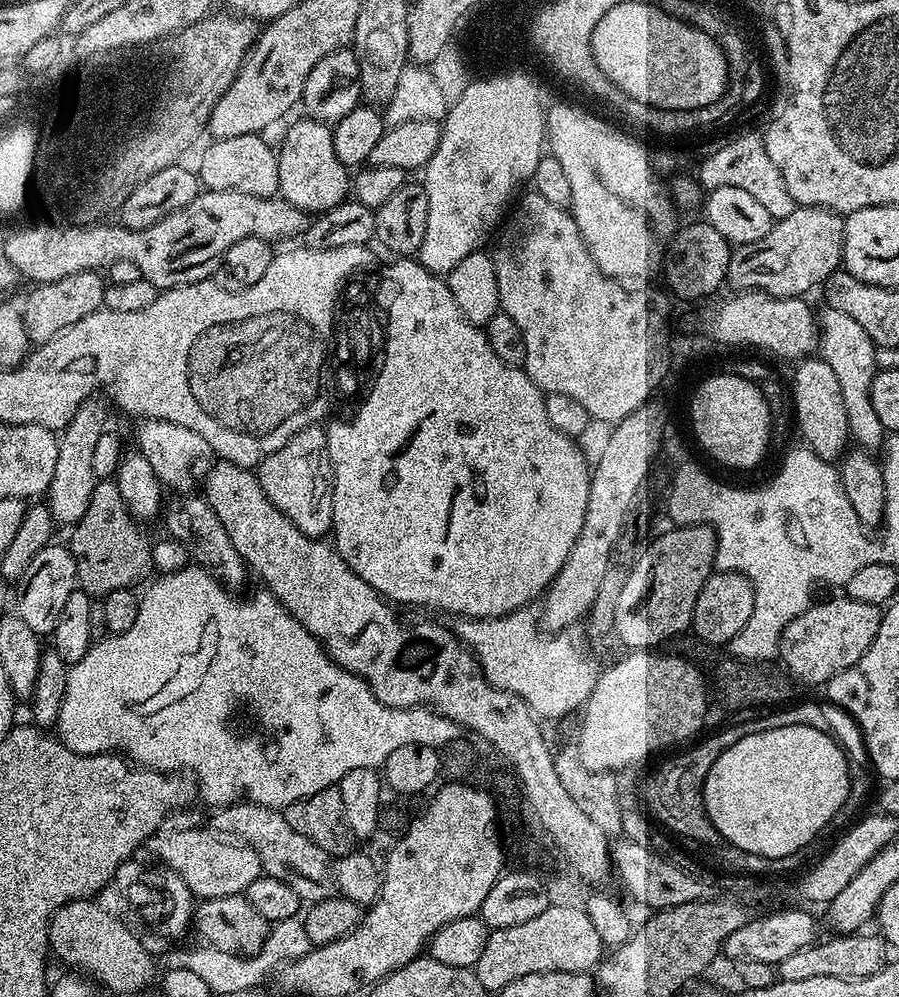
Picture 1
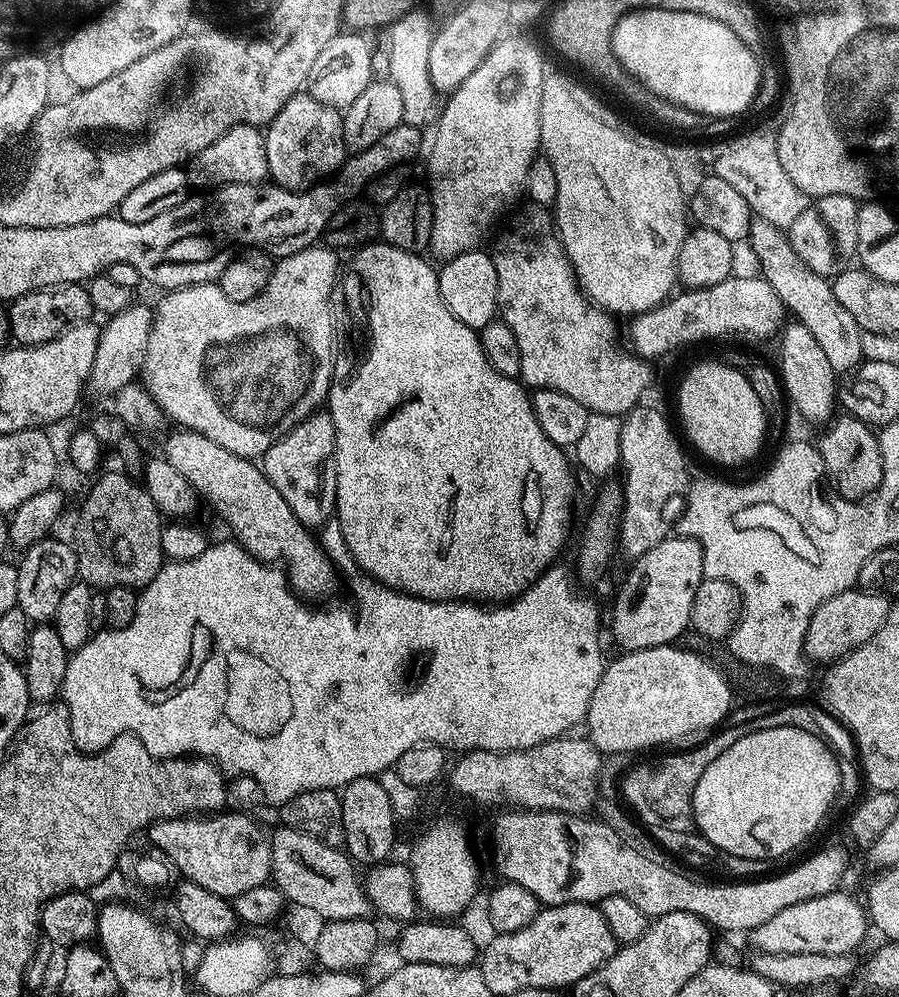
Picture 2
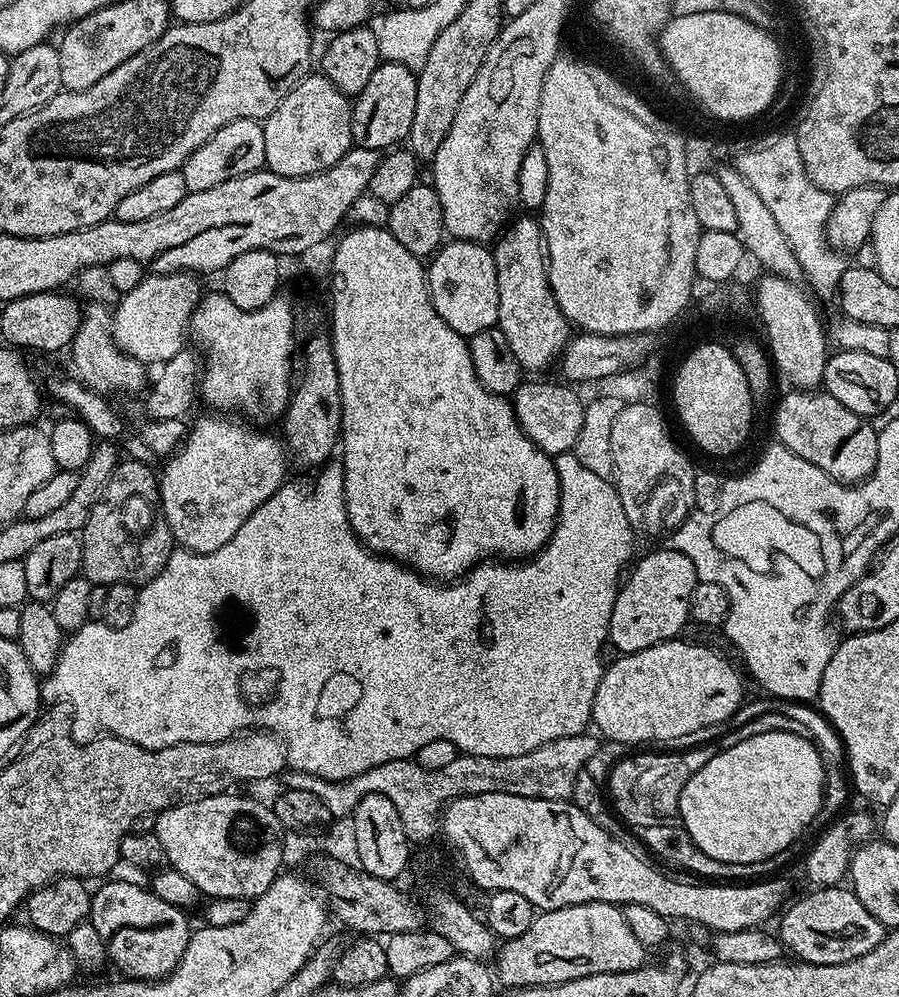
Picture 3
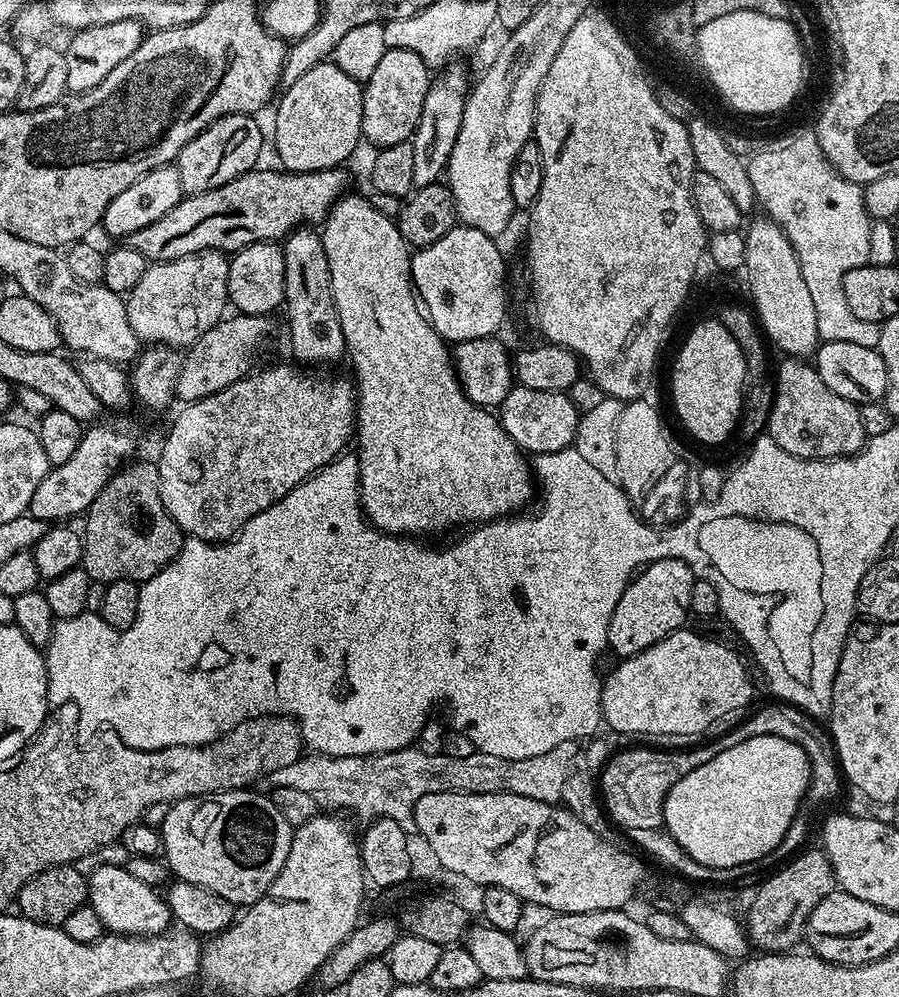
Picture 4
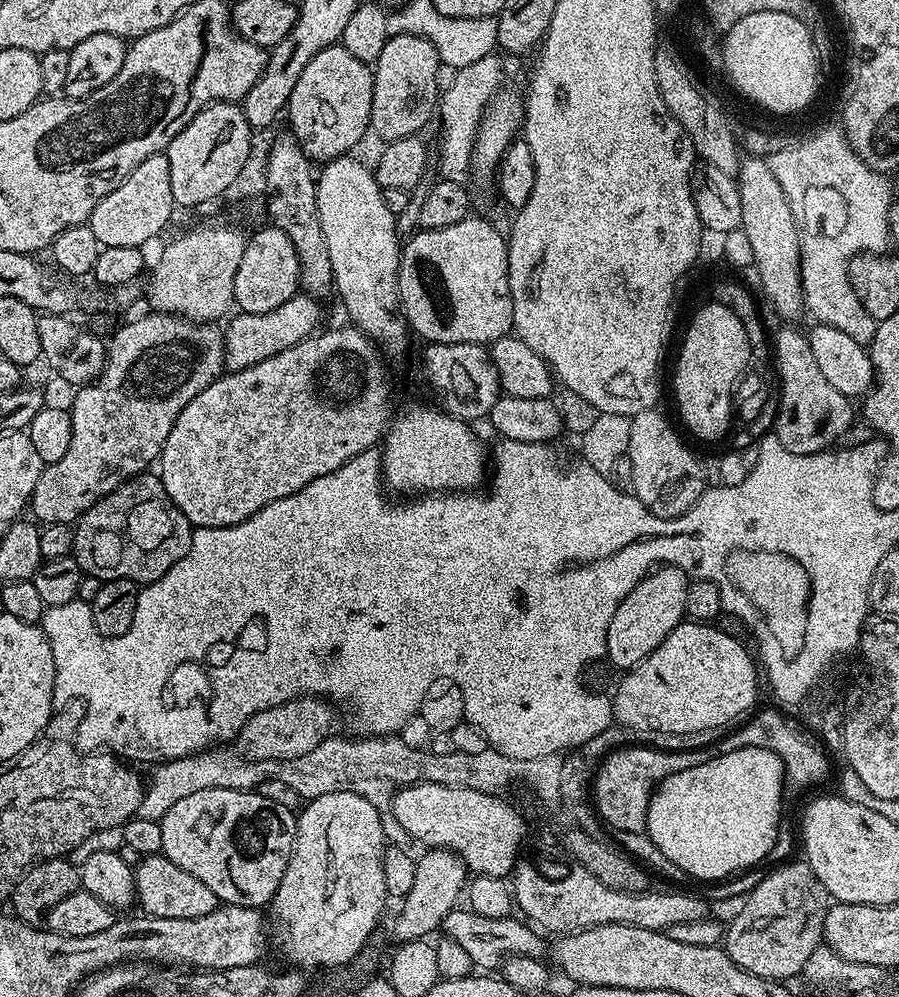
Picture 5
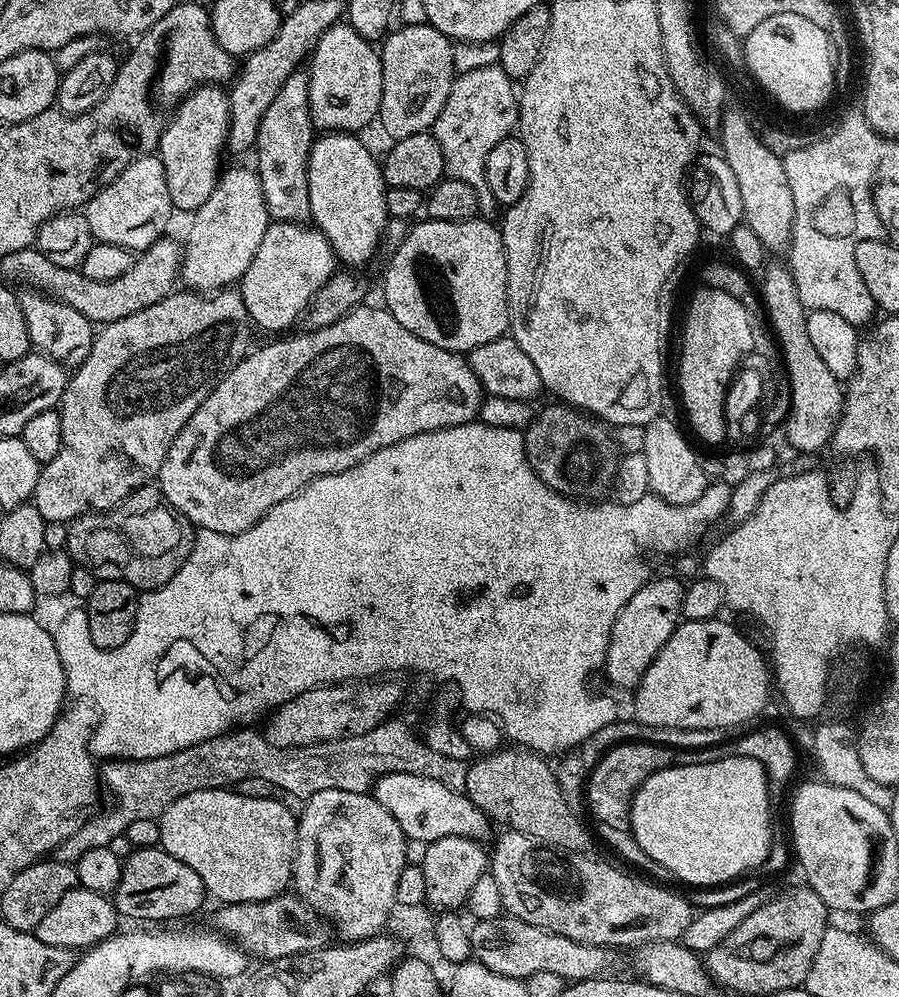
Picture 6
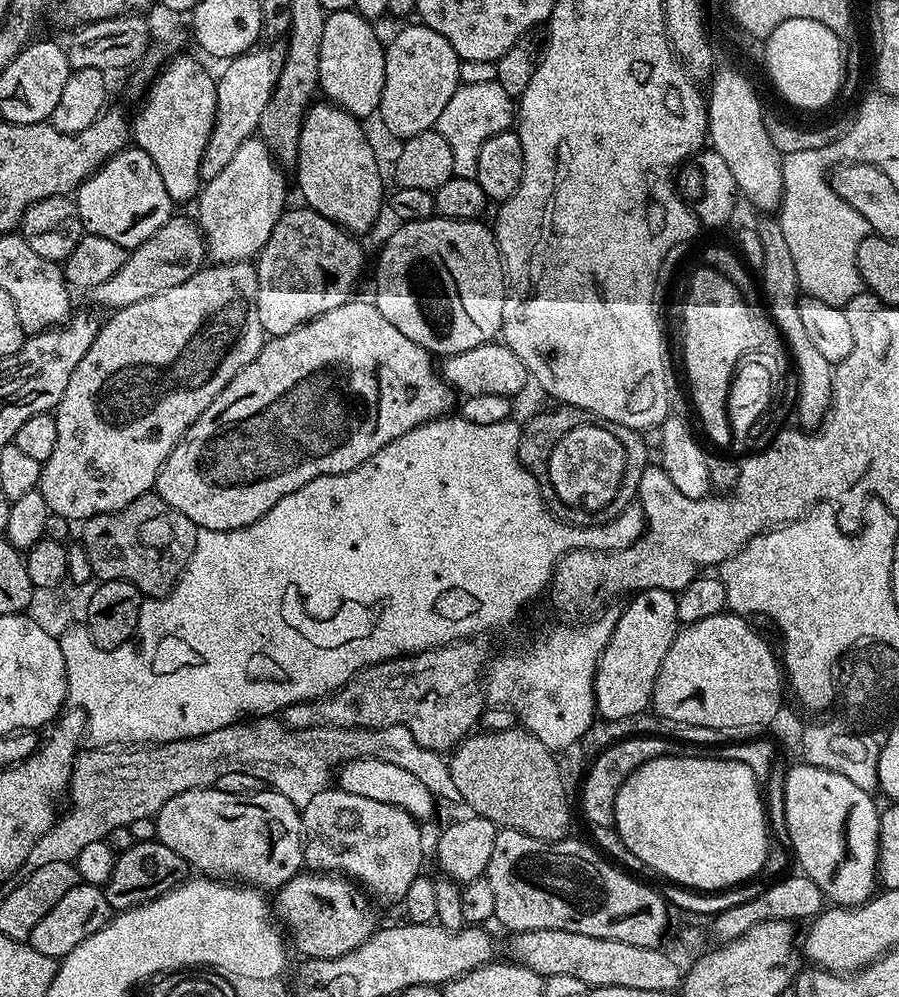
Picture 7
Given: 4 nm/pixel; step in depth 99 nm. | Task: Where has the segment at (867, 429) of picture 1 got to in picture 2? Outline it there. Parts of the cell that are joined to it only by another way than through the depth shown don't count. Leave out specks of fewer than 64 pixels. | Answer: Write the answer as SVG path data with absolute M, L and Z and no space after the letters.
M753 219L748 231L747 243L752 244L752 252L760 263L759 275L764 277L770 286L774 286L774 294L778 294L780 301L784 303L785 309L792 312L795 319L810 334L814 334L819 348L826 353L826 359L830 366L838 374L848 374L853 371L864 360L862 354L862 338L864 332L854 322L854 318L844 307L838 298L834 298L829 277L814 274L810 266L794 250L791 240L788 239L787 231L774 226L766 220Z

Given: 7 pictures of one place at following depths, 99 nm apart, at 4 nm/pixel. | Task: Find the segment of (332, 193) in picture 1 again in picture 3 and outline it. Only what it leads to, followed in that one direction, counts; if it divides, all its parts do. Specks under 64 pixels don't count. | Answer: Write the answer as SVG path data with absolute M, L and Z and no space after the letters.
M323 74L305 75L288 91L286 98L263 121L266 138L264 163L279 176L312 176L324 172L353 147L353 101L338 91Z

